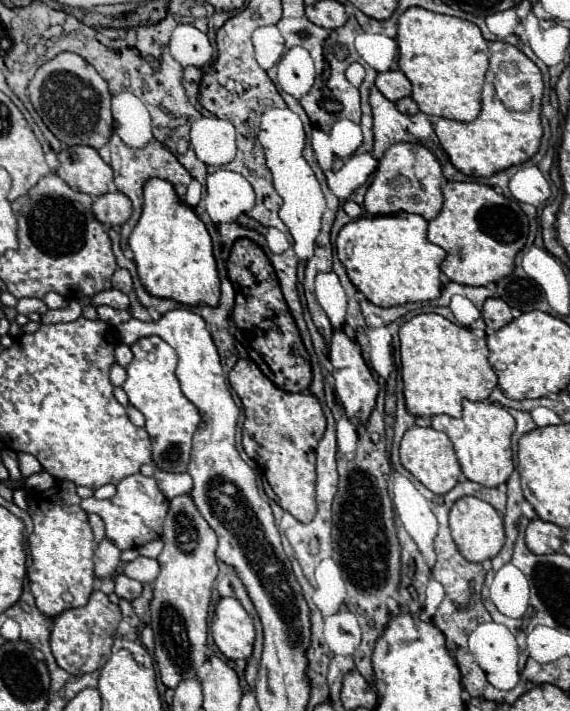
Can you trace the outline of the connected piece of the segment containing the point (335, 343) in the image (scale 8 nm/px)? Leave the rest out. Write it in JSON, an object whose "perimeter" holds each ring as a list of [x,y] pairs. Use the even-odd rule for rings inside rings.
{"perimeter":[[[333,329],[331,341],[329,341],[329,359],[333,363],[333,379],[335,379],[335,393],[339,395],[347,417],[353,425],[363,425],[369,417],[369,413],[375,407],[375,397],[379,393],[379,385],[375,381],[375,377],[371,375],[361,349],[357,347],[357,343],[343,331],[343,329]]]}

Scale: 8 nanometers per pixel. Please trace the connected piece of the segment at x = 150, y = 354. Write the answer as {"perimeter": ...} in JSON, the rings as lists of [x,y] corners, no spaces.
{"perimeter":[[[157,335],[137,339],[131,345],[131,351],[133,361],[127,367],[127,381],[123,383],[123,389],[129,395],[129,403],[135,405],[147,419],[145,429],[153,443],[153,463],[165,471],[183,473],[187,471],[191,437],[201,421],[201,415],[179,387],[179,379],[175,375],[177,353]]]}

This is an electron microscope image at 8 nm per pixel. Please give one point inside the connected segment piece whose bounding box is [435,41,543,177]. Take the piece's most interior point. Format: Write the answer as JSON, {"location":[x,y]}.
{"location":[507,132]}

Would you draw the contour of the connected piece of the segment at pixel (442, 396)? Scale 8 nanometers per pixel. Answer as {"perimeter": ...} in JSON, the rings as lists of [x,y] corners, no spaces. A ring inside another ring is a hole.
{"perimeter":[[[423,313],[415,315],[411,321],[407,321],[399,329],[399,339],[401,339],[401,375],[403,375],[403,395],[407,403],[407,411],[415,417],[435,417],[435,415],[449,415],[449,417],[461,417],[461,401],[485,401],[493,387],[497,385],[497,375],[491,369],[487,357],[489,357],[489,347],[483,337],[477,337],[473,331],[467,327],[459,327],[451,323],[449,319],[443,319],[437,313]]]}

